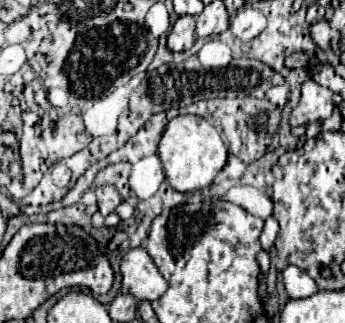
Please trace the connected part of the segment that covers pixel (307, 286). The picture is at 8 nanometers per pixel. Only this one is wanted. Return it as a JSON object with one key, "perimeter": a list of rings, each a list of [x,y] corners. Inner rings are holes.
{"perimeter":[[[288,265],[282,271],[282,277],[284,277],[284,285],[286,285],[290,299],[304,299],[318,291],[314,279],[304,269],[300,269],[296,265]]]}

